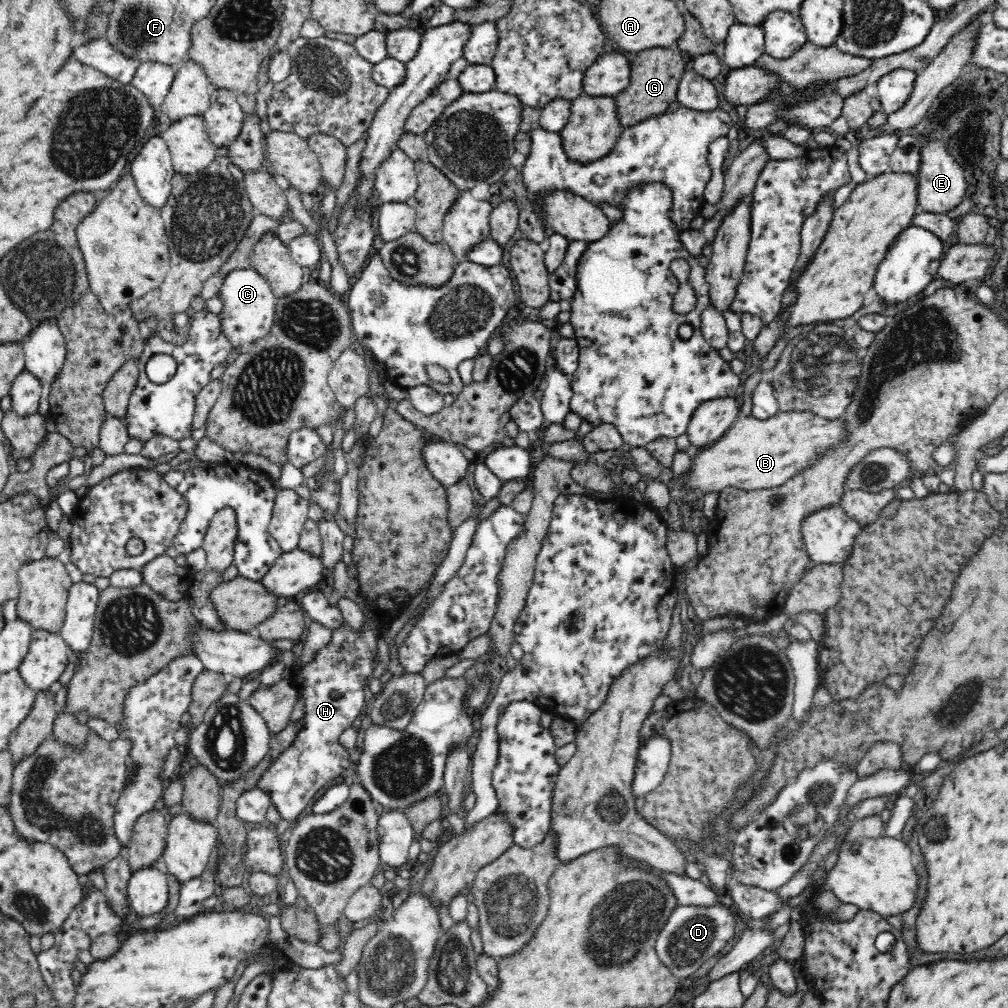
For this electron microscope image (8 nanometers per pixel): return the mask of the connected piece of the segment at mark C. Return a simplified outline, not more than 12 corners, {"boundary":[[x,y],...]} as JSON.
{"boundary":[[254,268],[228,271],[220,320],[244,350],[270,332],[278,298]]}

